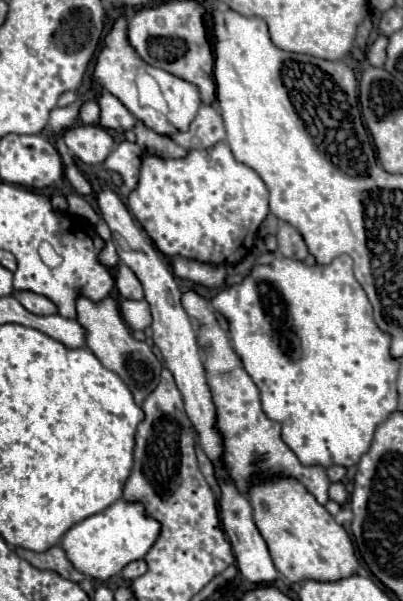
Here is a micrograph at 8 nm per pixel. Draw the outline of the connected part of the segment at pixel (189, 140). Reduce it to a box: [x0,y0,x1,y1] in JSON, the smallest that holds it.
[169,105,225,149]

